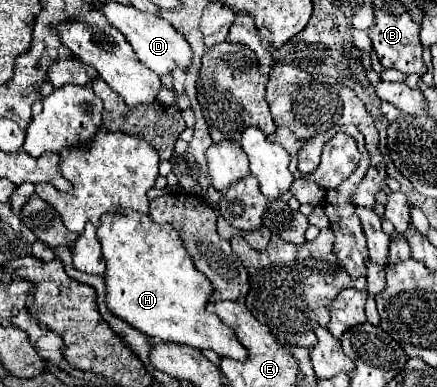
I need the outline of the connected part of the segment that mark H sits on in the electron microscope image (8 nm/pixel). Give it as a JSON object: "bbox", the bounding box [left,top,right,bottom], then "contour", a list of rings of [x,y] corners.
{"bbox":[96,212,246,360],"contour":[[[112,212],[100,218],[96,236],[106,262],[106,306],[114,316],[120,316],[120,320],[150,338],[246,360],[246,348],[238,342],[234,330],[218,316],[206,312],[208,296],[212,294],[210,282],[196,270],[178,232],[170,224],[158,226],[140,212]]]}

